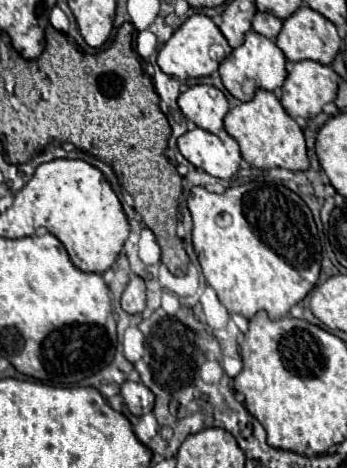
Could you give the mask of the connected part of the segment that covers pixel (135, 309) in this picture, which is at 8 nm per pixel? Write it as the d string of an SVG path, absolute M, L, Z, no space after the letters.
M140 276L130 278L120 302L128 314L138 314L146 308L146 284Z

